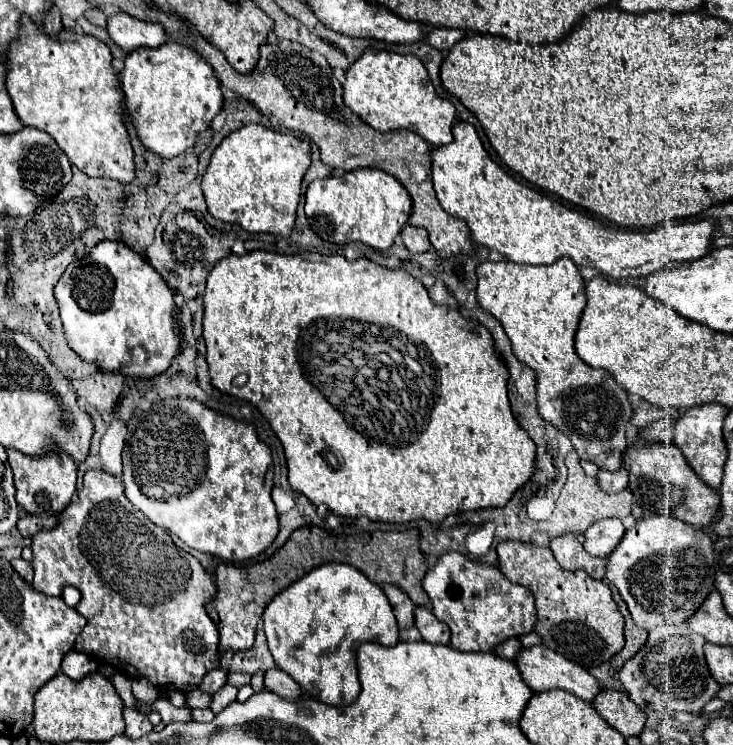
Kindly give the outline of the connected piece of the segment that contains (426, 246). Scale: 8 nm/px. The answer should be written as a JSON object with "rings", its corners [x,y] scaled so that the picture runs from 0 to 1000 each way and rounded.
{"rings":[[[553,303],[547,311],[550,328],[561,341],[577,341],[588,336],[588,325],[583,319],[583,311],[577,306],[563,306],[563,303]]]}

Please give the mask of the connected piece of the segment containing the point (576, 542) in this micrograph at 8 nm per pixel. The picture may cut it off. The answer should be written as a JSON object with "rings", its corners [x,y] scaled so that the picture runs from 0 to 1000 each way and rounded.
{"rings":[[[765,717],[752,722],[752,738],[768,765],[798,765],[806,776],[823,779],[828,749],[814,749],[798,741],[795,717]]]}

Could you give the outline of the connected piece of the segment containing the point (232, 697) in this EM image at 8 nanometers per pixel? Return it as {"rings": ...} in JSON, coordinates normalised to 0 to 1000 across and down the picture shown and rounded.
{"rings":[[[307,918],[302,926],[296,926],[291,934],[288,934],[288,953],[291,958],[299,958],[307,948],[312,948],[315,942],[323,940],[323,923],[315,921],[315,918]]]}

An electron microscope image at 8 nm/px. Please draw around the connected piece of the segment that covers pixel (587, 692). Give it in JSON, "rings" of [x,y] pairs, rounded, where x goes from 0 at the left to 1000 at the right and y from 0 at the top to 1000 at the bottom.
{"rings":[[[727,867],[727,870],[714,870],[708,883],[705,883],[705,894],[711,899],[714,913],[724,921],[727,929],[749,929],[749,926],[774,926],[779,932],[784,932],[793,940],[809,942],[809,937],[820,929],[820,918],[790,891],[776,889],[774,883],[768,883],[765,878],[757,878],[754,872],[749,872],[746,867]]]}

